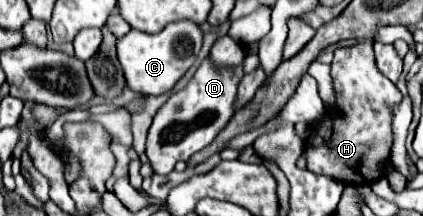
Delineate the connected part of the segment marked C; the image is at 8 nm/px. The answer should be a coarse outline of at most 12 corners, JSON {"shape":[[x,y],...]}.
{"shape":[[188,20],[116,44],[126,84],[164,94],[194,64],[202,32]]}

